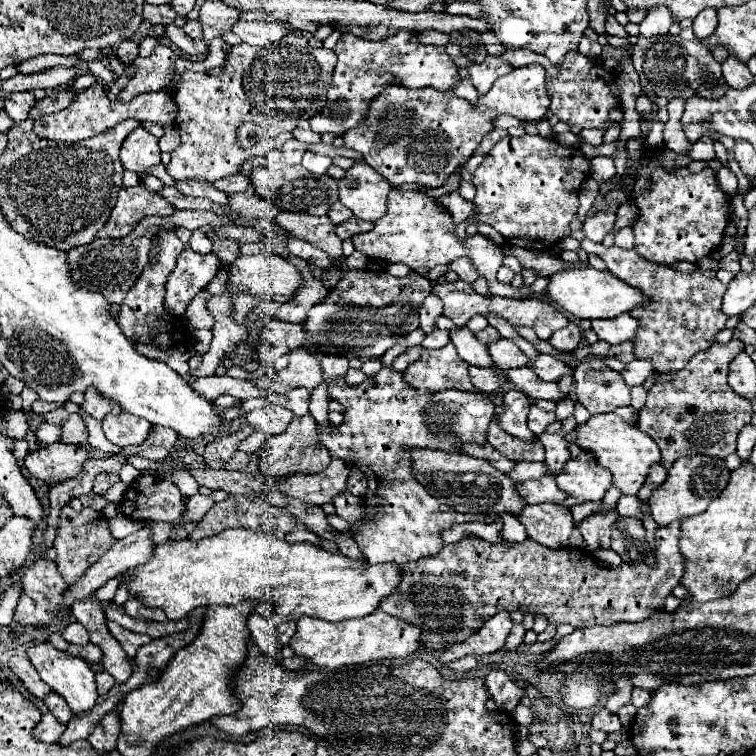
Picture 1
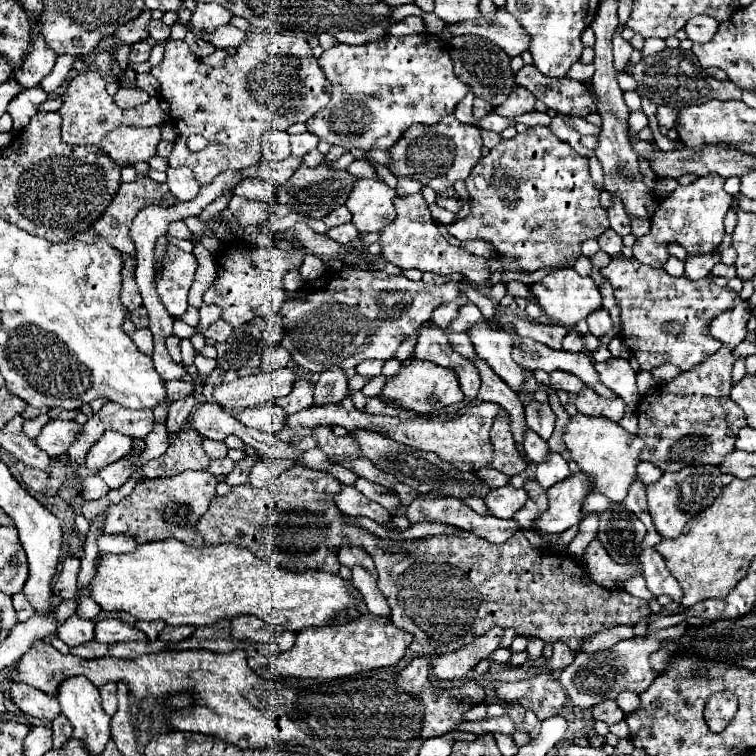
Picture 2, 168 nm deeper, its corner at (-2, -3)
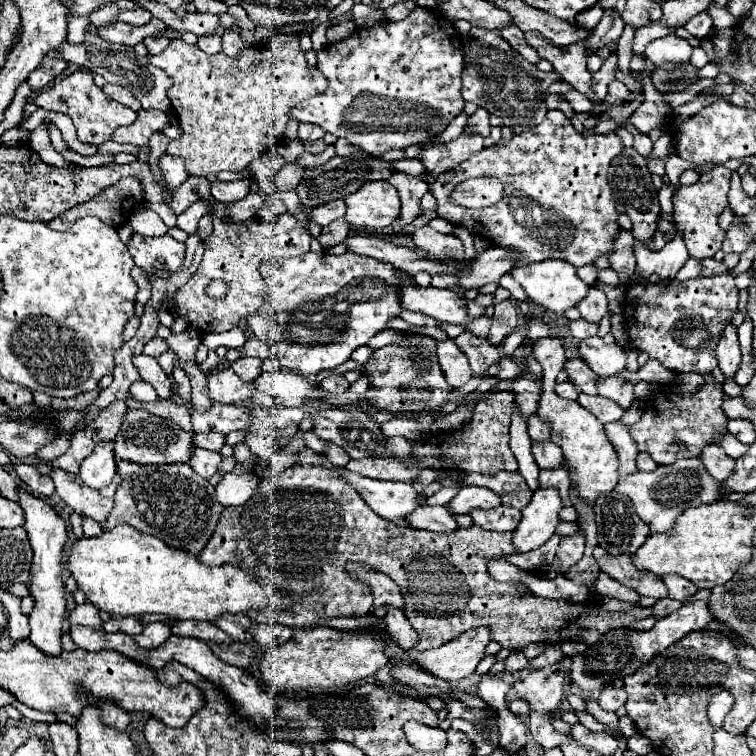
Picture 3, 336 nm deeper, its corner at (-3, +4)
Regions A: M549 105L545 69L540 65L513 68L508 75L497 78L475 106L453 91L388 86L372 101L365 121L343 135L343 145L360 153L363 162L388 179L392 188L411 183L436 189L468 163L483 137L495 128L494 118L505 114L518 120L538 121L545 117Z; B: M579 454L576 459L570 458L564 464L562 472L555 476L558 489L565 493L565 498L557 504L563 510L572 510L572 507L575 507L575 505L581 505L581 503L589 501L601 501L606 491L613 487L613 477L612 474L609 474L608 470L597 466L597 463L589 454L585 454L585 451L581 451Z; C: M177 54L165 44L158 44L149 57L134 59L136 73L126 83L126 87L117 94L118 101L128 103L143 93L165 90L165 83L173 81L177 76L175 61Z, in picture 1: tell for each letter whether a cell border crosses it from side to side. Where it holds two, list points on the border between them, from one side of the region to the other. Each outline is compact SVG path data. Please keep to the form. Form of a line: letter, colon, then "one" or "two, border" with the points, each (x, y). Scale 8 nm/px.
A: one
B: one
C: one

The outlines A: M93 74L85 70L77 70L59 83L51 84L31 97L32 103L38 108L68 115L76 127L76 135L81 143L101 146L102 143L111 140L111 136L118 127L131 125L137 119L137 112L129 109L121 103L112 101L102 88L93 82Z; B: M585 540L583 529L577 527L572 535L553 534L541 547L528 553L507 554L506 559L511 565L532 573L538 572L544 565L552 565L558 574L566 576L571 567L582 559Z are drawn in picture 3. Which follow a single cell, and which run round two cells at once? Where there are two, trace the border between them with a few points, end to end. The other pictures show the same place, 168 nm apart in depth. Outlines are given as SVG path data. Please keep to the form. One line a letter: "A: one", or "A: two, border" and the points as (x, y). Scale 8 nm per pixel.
A: one
B: two, border (561, 536), (553, 555), (552, 564)

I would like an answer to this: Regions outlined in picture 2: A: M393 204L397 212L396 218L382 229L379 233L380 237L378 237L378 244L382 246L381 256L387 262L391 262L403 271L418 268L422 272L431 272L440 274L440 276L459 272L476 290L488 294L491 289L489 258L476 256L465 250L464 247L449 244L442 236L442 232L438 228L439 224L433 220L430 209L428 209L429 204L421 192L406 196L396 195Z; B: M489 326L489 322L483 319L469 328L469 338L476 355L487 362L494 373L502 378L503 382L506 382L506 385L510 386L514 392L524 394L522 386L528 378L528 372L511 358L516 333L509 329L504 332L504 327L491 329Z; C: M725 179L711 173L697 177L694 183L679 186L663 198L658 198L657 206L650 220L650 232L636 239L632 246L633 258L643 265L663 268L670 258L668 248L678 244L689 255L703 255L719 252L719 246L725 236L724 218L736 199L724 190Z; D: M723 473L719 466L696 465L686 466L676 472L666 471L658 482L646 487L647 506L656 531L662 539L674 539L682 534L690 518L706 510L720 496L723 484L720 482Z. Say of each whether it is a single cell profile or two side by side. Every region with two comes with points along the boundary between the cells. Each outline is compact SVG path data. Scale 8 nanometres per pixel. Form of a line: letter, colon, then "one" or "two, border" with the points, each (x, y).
A: one
B: one
C: one
D: one

